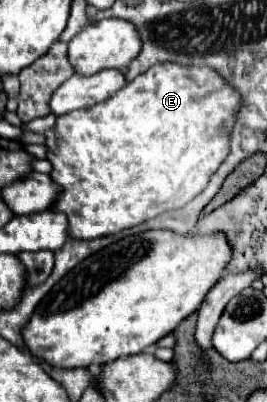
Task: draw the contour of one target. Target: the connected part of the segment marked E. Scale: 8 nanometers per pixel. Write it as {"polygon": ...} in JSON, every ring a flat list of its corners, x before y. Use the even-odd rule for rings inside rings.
{"polygon":[[157,64,149,68,145,74,137,76,133,82,125,84,121,90,117,90,113,96,109,96,105,102,99,102,97,106,89,110,75,110,65,116,59,116,55,126,45,130,45,146,47,146,47,160,51,162,51,180,61,188,59,198,53,202,51,210,63,212,69,220,69,236,73,240,95,240,109,234,117,234,125,228,133,228,137,224,143,224,145,220,151,220,163,212,177,210,185,206,189,200,193,200,209,182,211,174,217,170,217,166,225,160,225,154,229,152,229,126,233,126,233,110,237,110,237,94,229,90,229,84,219,76,213,74,209,68,189,68,189,66,173,66,173,64]]}

